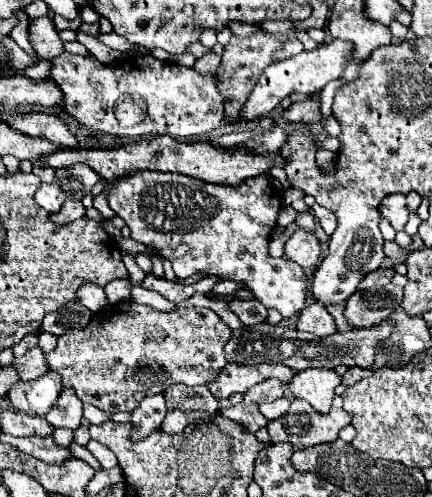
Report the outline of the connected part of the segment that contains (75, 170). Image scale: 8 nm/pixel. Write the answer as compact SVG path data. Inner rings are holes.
M84 164L60 168L56 170L54 182L40 184L34 198L48 214L58 214L64 200L82 200L82 196L88 194L96 182L96 174L92 174L92 170L88 170Z

